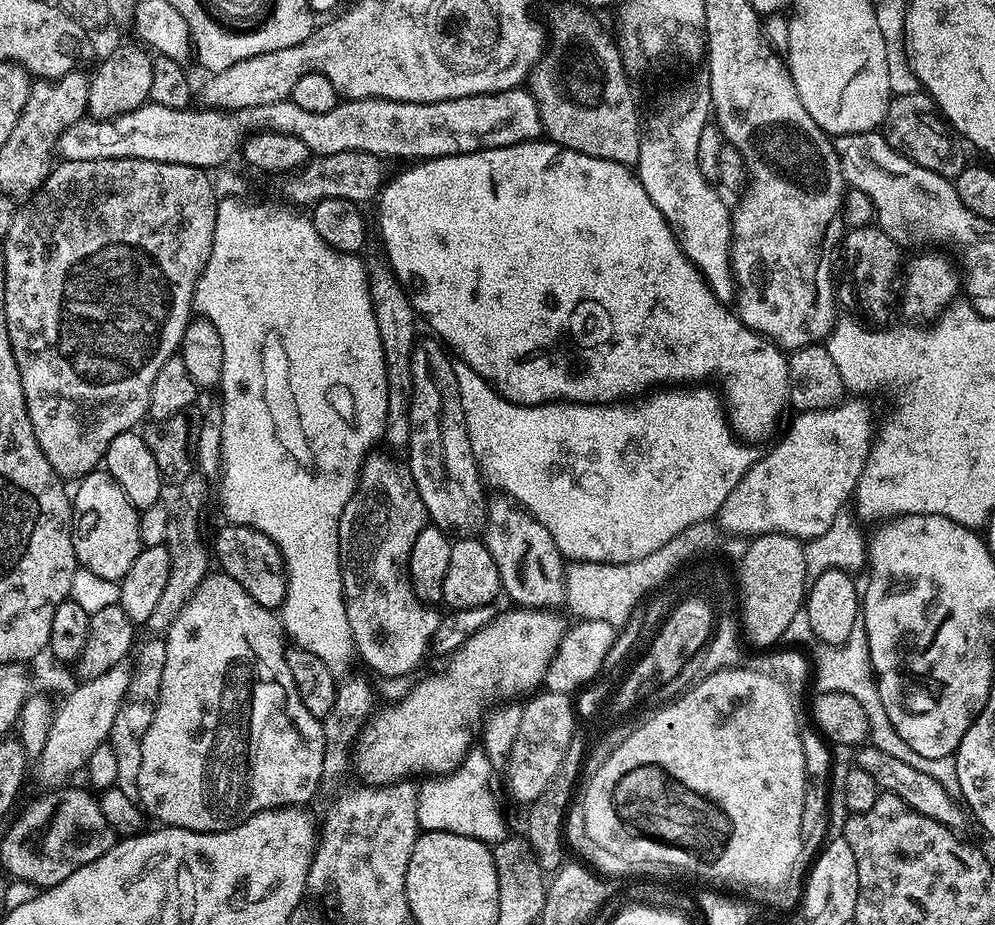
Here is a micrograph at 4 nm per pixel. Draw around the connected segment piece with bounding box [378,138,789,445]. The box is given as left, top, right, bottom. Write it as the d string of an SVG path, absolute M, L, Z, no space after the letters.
M544 138L457 156L434 156L413 165L385 184L378 197L383 255L402 287L408 289L417 317L423 323L425 320L437 332L433 333L500 395L515 404L615 404L625 398L643 397L649 390L661 386L696 386L706 382L702 380L717 376L724 387L726 415L733 433L749 445L773 439L772 431L784 408L789 407L788 356L759 332L747 328L735 311L718 299L696 264L686 258L675 232L666 218L662 218L662 210L650 202L650 194L646 194L640 177L629 165L575 152Z

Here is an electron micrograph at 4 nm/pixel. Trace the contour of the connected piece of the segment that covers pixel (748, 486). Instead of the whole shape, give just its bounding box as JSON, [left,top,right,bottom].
[718,398,874,542]

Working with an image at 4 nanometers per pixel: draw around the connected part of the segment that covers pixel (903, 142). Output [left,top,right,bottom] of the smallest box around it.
[882,90,966,181]

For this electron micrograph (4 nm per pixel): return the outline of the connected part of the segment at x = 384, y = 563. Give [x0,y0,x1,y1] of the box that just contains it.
[340,456,442,678]

